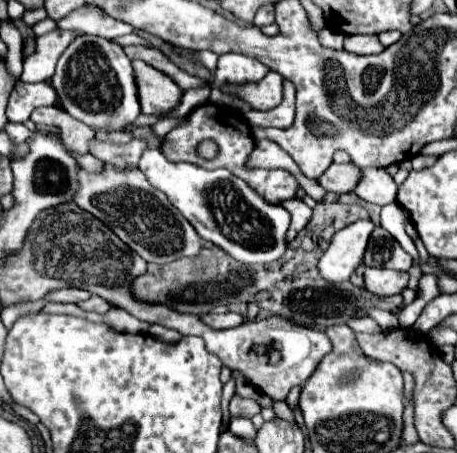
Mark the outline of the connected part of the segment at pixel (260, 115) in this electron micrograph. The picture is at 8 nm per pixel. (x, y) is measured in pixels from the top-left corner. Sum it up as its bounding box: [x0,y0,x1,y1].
[244,80,294,128]

